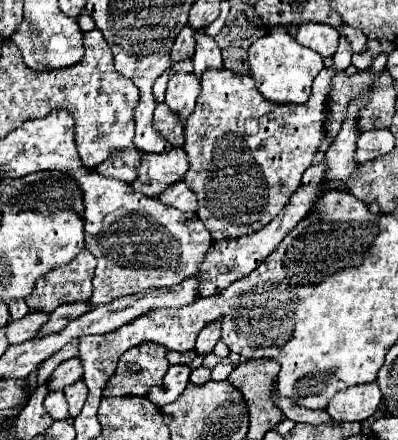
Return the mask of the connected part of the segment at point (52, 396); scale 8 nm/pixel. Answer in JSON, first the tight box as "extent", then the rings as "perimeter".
{"extent":[45,392,69,420],"perimeter":[[[49,392],[45,396],[45,410],[53,420],[67,420],[69,418],[69,408],[63,392]]]}

